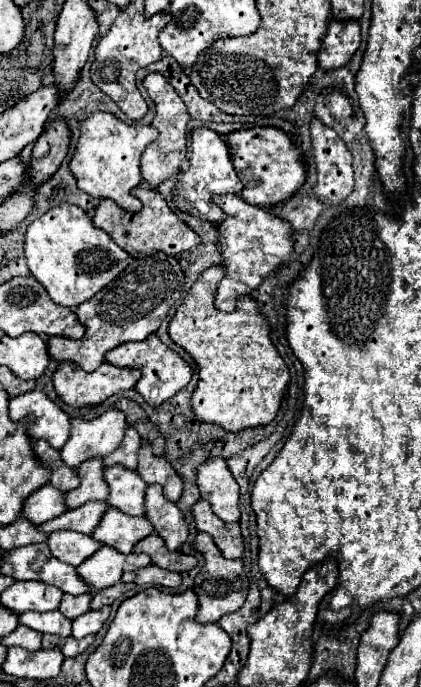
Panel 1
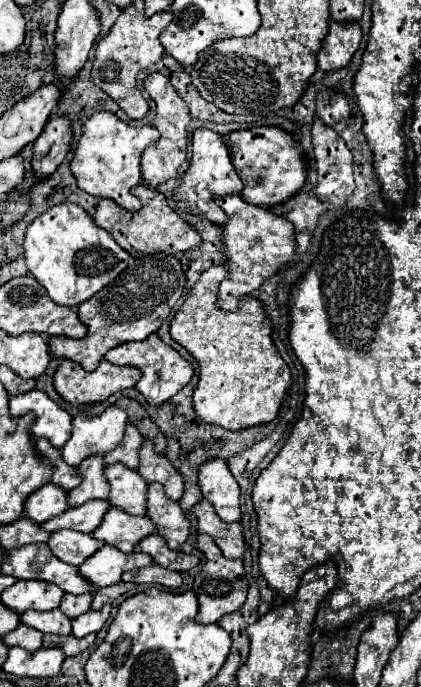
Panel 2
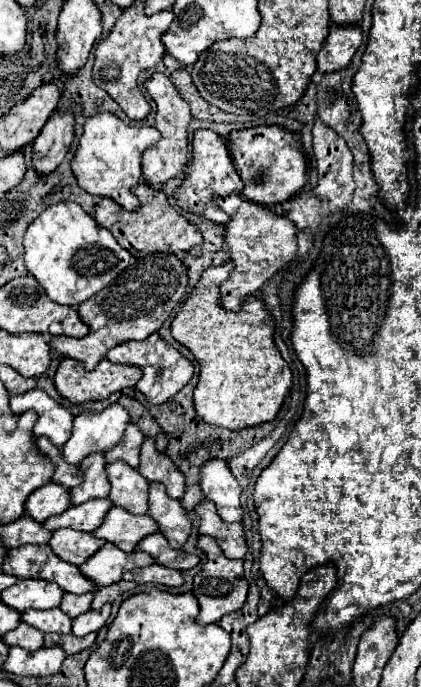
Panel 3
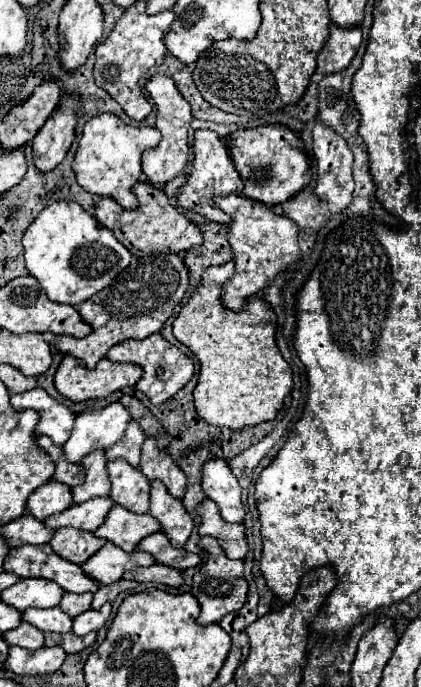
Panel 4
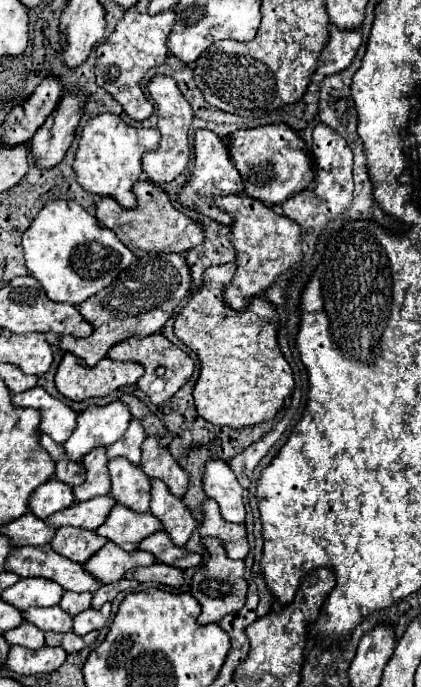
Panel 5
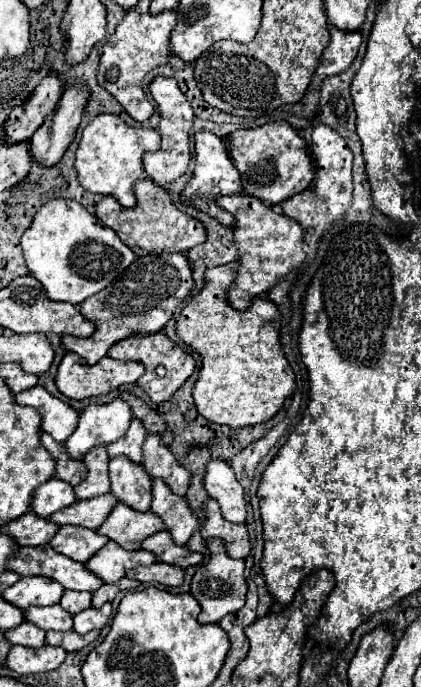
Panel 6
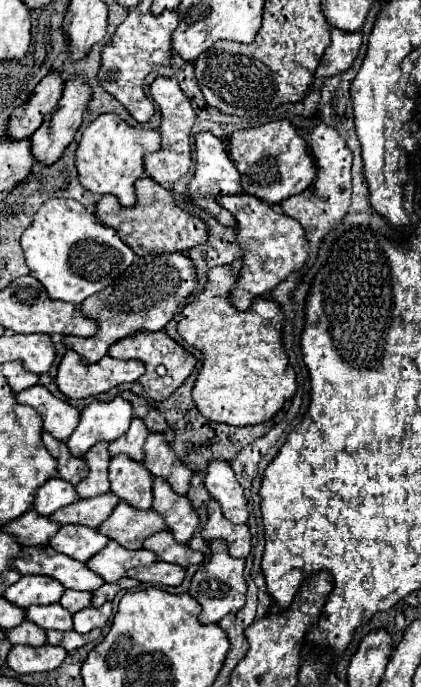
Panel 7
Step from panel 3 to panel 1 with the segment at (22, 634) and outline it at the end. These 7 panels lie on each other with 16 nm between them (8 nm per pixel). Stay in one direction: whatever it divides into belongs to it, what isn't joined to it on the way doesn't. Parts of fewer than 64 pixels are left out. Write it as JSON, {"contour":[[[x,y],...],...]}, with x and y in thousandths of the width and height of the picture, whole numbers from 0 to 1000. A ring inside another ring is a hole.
{"contour":[[[48,908],[33,920],[24,920],[5,929],[5,937],[14,937],[19,943],[48,940],[48,943],[62,943],[62,946],[95,946],[100,943],[100,920],[86,920],[67,911]]]}

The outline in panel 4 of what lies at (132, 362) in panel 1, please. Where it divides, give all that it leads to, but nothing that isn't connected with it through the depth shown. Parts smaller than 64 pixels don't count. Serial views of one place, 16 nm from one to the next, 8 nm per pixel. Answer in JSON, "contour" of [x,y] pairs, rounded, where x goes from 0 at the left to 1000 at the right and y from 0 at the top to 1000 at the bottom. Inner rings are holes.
{"contour":[[[361,486],[342,495],[295,495],[295,501],[276,501],[276,507],[261,507],[252,521],[276,527],[318,527],[342,536],[342,547],[328,553],[323,565],[337,568],[361,588],[385,588],[399,579],[409,579],[461,544],[461,527],[418,504],[409,504],[385,486]]]}

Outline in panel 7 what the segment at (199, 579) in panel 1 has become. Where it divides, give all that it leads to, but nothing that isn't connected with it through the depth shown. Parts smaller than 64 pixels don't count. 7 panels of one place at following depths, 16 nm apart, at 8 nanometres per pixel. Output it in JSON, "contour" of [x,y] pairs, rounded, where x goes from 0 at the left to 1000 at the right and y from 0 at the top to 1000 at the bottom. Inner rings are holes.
{"contour":[[[532,786],[499,789],[504,812],[485,821],[475,821],[470,833],[461,836],[451,847],[451,868],[480,882],[480,891],[470,897],[475,908],[513,908],[523,900],[532,900],[546,891],[565,891],[580,882],[580,865],[584,865],[584,844],[575,838],[580,833],[580,815],[551,812],[542,806],[542,792]]]}

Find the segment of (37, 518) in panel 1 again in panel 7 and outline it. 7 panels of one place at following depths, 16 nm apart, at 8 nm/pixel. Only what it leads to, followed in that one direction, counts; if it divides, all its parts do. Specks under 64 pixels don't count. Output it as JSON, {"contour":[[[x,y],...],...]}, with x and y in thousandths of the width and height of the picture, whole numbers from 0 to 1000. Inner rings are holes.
{"contour":[[[133,693],[133,696],[119,696],[109,705],[95,707],[95,713],[86,716],[81,739],[86,739],[86,745],[119,751],[138,739],[147,739],[176,728],[185,728],[176,707],[162,699],[147,699]]]}

